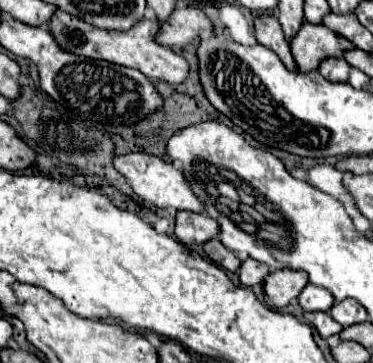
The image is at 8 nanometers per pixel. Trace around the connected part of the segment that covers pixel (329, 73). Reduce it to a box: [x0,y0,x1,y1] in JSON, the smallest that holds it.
[319,57,351,81]

